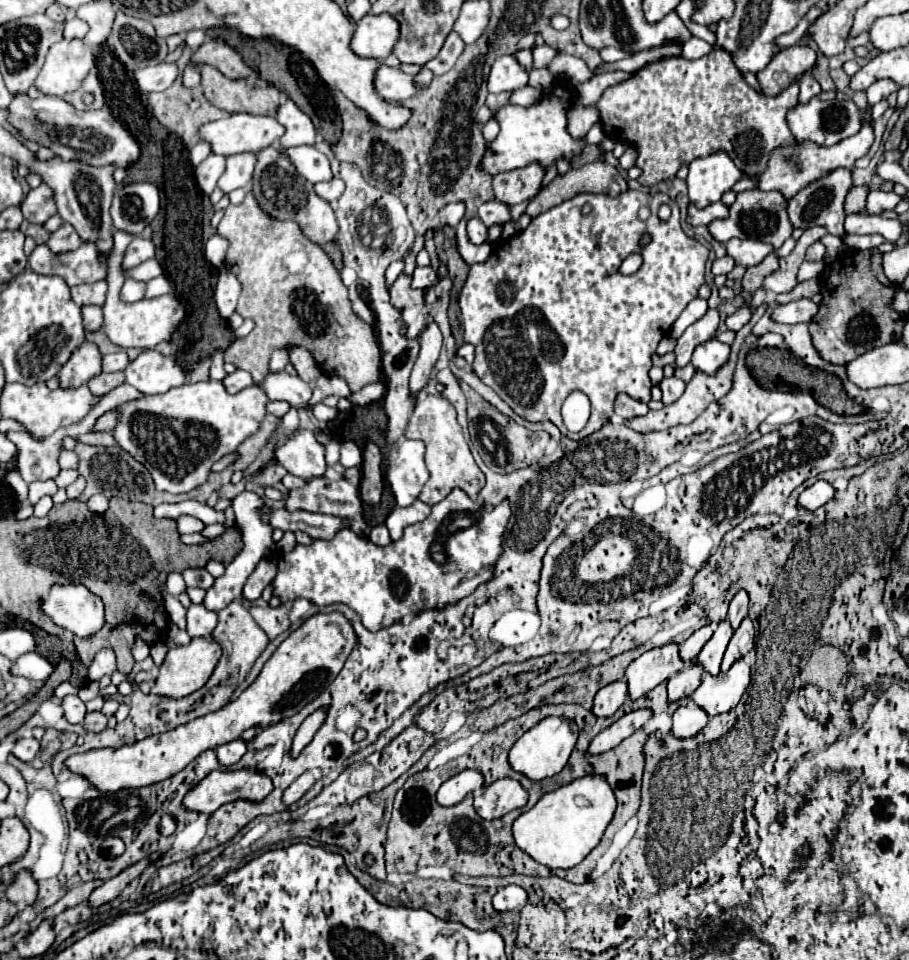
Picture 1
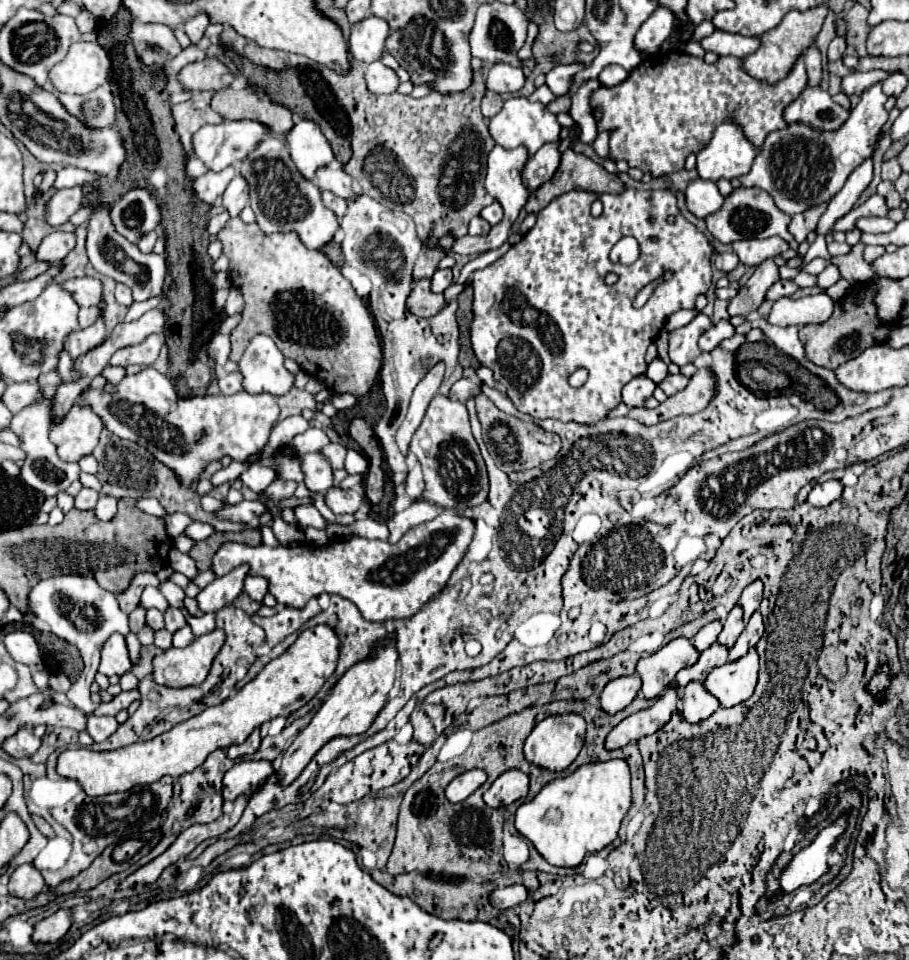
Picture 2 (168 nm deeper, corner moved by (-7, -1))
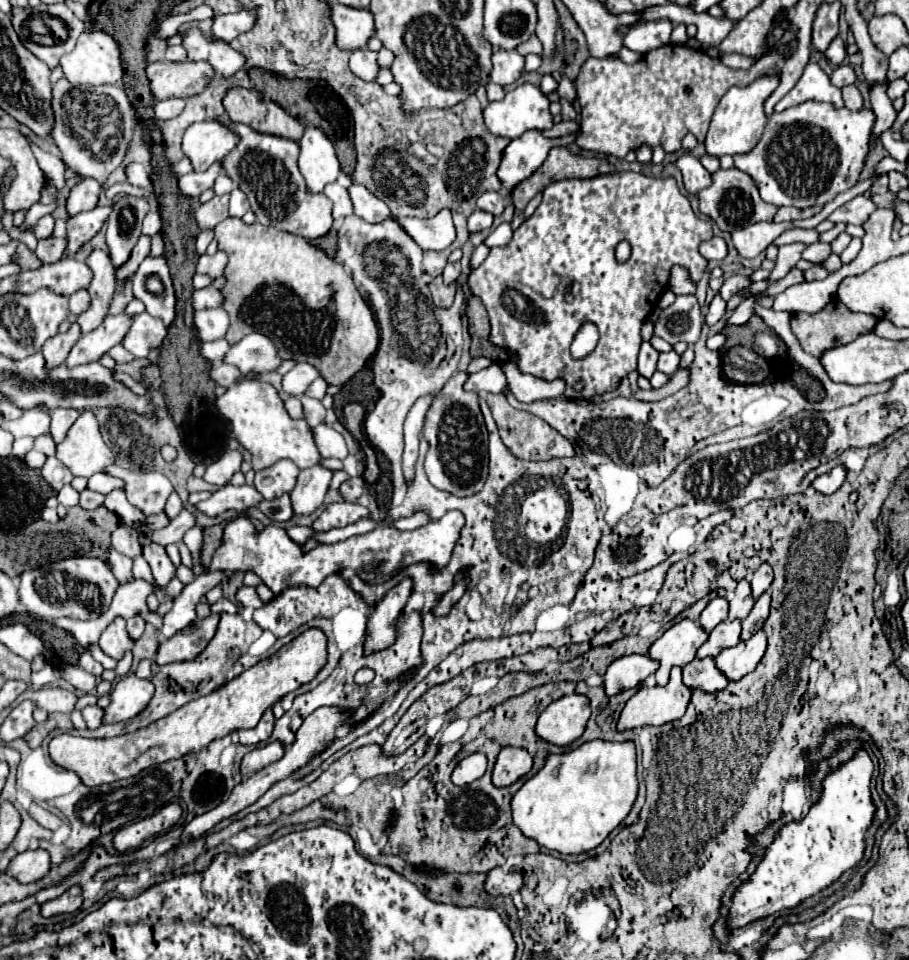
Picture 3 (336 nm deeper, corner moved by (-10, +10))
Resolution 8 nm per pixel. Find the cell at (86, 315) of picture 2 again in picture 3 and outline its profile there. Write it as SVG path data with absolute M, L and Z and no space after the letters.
M80 290L80 292L76 292L76 294L70 296L70 312L74 316L78 316L80 312L84 312L88 308L88 304L90 304L90 296L88 296L86 290Z

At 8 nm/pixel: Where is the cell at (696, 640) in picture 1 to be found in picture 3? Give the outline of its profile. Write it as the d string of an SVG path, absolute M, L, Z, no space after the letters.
M714 598L702 612L700 616L700 626L706 632L712 632L720 622L724 622L728 616L728 600L726 598Z

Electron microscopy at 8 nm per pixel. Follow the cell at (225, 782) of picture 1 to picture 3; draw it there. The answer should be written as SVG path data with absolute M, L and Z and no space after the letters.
M270 742L262 748L254 748L252 752L248 752L244 758L242 758L242 764L240 764L240 774L242 776L250 776L258 770L262 770L264 766L272 764L272 762L278 762L280 758L284 756L284 746L280 742Z

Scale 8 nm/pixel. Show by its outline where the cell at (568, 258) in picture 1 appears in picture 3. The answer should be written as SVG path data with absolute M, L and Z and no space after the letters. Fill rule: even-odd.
M616 172L616 174L608 174L608 176L596 176L596 178L588 178L588 180L578 180L578 178L572 178L572 180L560 180L560 182L552 182L544 192L542 192L542 202L540 206L536 208L536 212L524 220L524 224L514 232L514 238L510 240L510 244L502 246L502 248L492 248L488 258L476 268L470 272L470 278L468 278L468 286L472 290L472 294L480 296L482 304L486 306L488 310L488 318L490 318L490 336L488 340L494 344L494 346L500 346L500 348L506 348L514 358L516 358L516 366L522 374L532 374L540 380L556 380L556 378L562 378L566 382L566 398L568 400L590 400L592 396L600 396L600 394L606 394L606 392L612 392L620 386L622 378L626 378L630 372L636 370L636 358L638 358L638 350L640 350L640 344L642 344L642 338L640 338L640 328L644 324L644 320L648 318L650 310L654 310L656 306L656 300L660 300L662 292L670 288L670 268L674 264L680 264L682 268L686 268L690 272L690 280L692 282L698 282L708 266L708 260L698 252L700 244L710 240L714 236L712 232L712 226L710 222L706 220L700 220L688 198L680 194L678 186L676 186L676 180L674 178L652 178L652 176L644 176L644 174L636 174L636 172ZM622 240L628 240L630 246L632 246L632 256L624 262L624 264L618 264L616 258L614 258L614 248L618 246L618 242ZM584 324L596 324L598 326L598 332L600 332L600 340L598 340L598 346L596 350L582 362L574 362L572 356L570 356L570 344L574 340L574 336L578 334L578 330L584 326ZM574 380L584 380L584 390L582 392L574 392L572 390L572 384Z

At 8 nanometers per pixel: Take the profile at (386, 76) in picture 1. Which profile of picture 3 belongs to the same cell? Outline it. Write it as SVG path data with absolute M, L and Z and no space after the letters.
M360 48L350 54L350 68L358 78L372 82L372 80L376 80L378 72L380 72L376 58L378 58L378 52L372 52L368 48Z

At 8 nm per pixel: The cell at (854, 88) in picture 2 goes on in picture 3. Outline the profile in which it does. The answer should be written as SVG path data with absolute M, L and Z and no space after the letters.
M846 64L838 66L838 68L832 72L832 76L830 76L830 82L832 82L834 86L838 86L838 88L844 88L844 86L848 86L848 84L854 84L854 80L856 80L856 72L854 72L852 66L846 66Z

